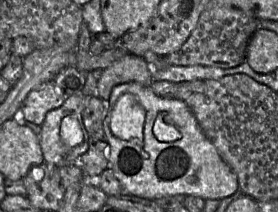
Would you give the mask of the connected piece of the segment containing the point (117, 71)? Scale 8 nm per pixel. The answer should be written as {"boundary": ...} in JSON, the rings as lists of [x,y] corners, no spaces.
{"boundary":[[[127,53],[102,71],[97,81],[97,97],[108,100],[115,86],[128,82],[150,86],[153,82],[152,69],[143,57]]]}

